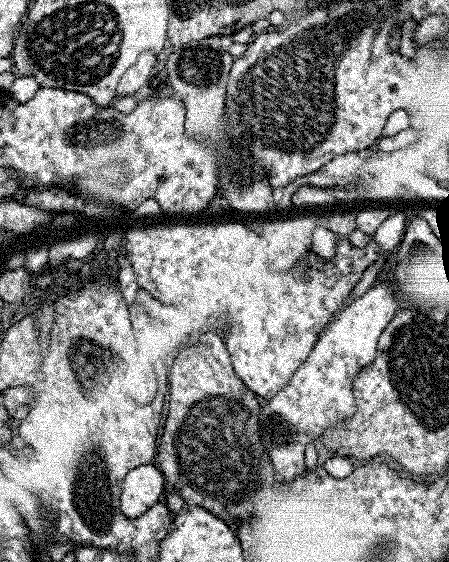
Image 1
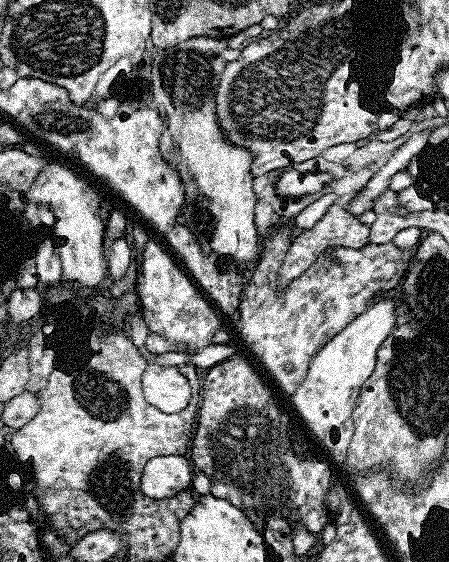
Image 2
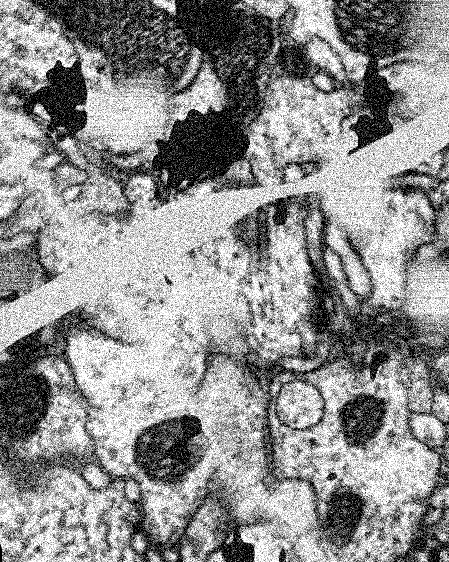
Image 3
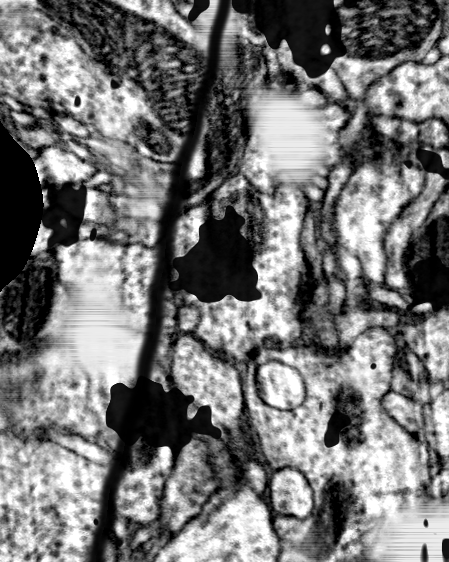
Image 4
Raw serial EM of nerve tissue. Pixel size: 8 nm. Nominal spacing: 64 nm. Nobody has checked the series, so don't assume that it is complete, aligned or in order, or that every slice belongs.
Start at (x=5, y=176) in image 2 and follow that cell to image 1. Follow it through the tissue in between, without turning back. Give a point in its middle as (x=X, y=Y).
(x=22, y=220)

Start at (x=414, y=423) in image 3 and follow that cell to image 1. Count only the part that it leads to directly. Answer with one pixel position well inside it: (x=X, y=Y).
(x=16, y=402)

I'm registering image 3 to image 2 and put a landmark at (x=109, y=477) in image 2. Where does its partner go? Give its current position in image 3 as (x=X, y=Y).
(x=349, y=502)

